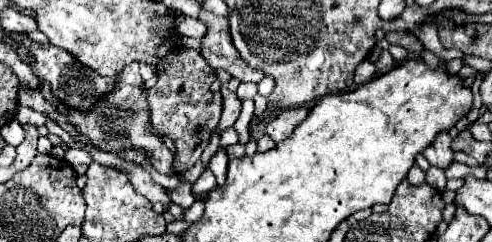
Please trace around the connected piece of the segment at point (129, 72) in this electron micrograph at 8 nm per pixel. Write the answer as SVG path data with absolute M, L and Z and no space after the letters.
M129 63L117 75L117 87L113 87L113 91L109 91L109 95L105 95L105 99L101 99L101 103L95 103L93 109L89 109L89 111L75 111L75 113L69 111L69 107L65 107L65 103L53 99L53 91L49 91L49 87L45 87L45 83L41 83L39 91L63 115L67 115L67 119L75 127L75 131L85 135L95 147L105 149L109 153L121 153L121 151L127 151L127 149L143 149L145 151L145 159L159 173L167 173L167 175L173 173L171 171L173 169L173 153L163 143L163 139L157 137L155 133L151 133L151 129L149 129L151 119L149 119L147 89L143 87L143 79L139 75L139 63Z

